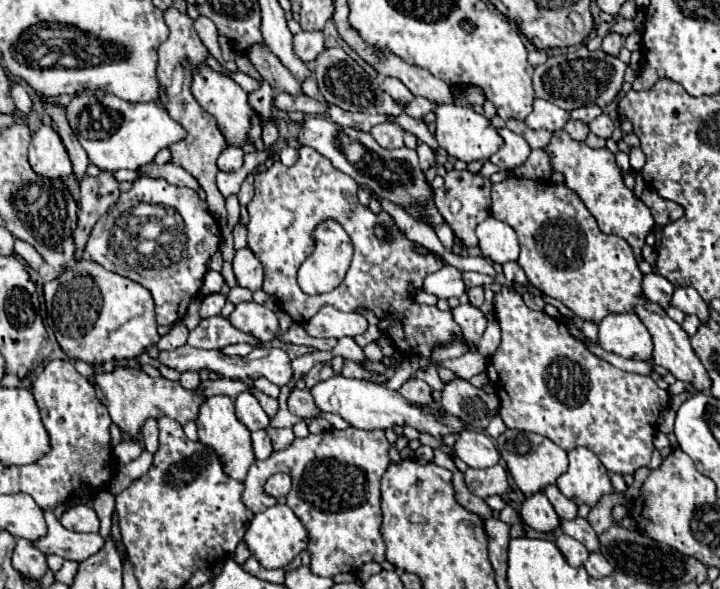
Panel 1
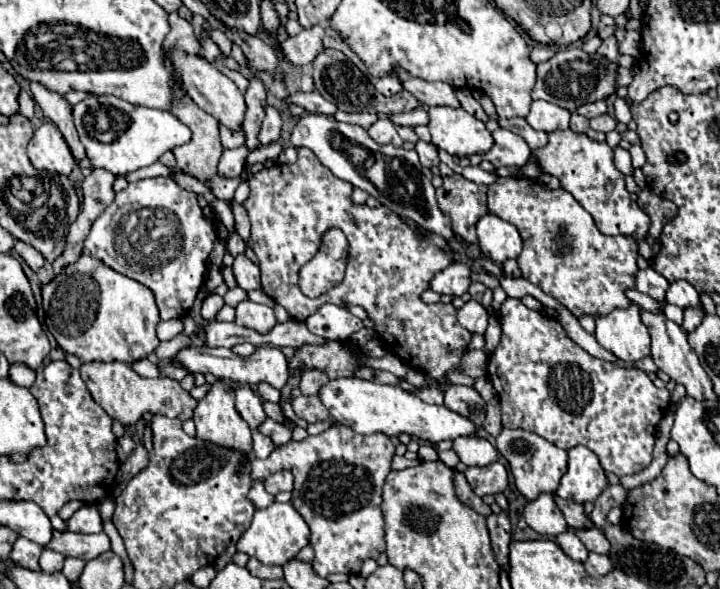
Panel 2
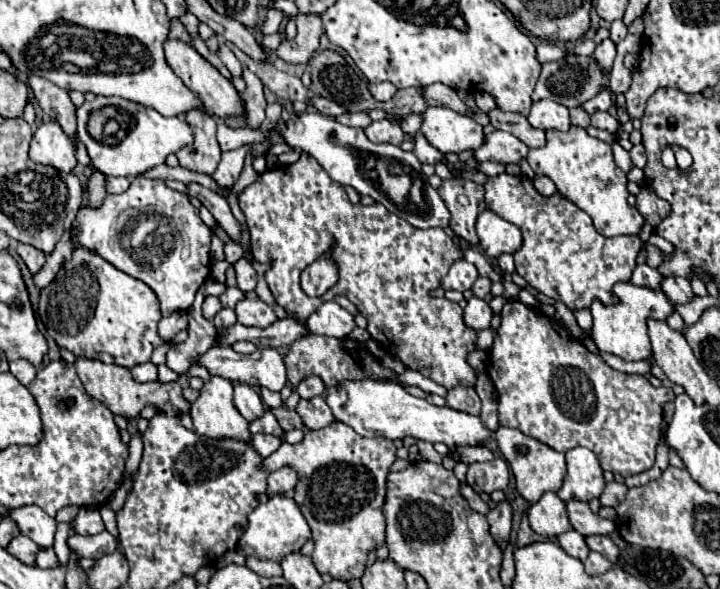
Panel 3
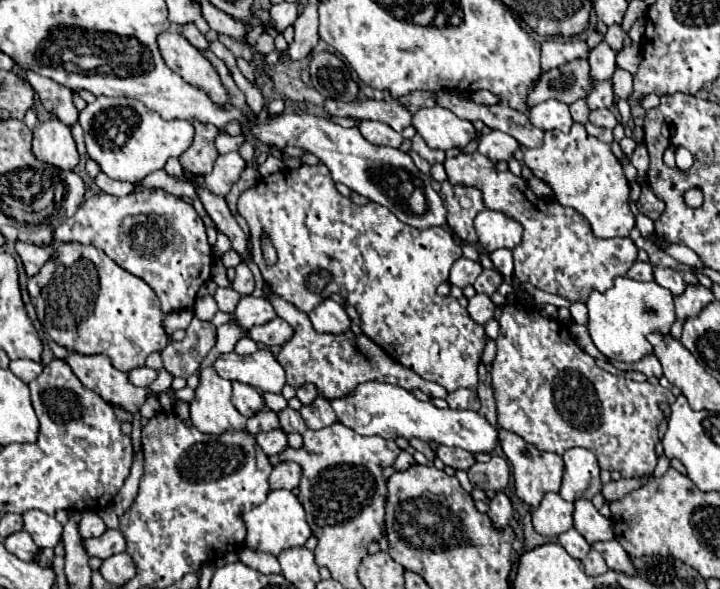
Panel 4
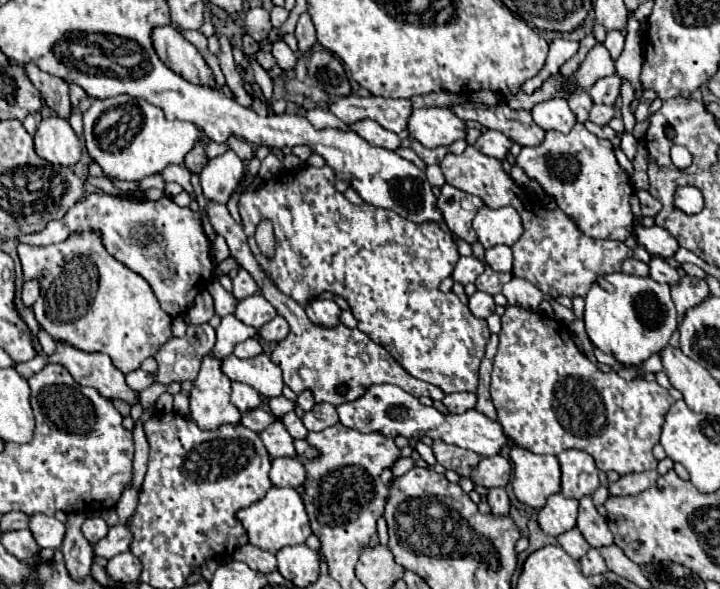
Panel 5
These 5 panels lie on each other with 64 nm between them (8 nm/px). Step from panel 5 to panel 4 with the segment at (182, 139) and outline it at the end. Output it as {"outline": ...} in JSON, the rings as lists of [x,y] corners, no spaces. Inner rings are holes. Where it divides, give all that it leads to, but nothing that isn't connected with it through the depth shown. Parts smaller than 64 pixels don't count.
{"outline":[[[98,96],[92,104],[88,104],[78,118],[80,126],[84,128],[84,142],[88,148],[88,156],[100,166],[100,170],[104,174],[108,174],[114,180],[128,180],[128,182],[138,182],[144,176],[162,170],[166,160],[172,156],[180,156],[194,140],[194,126],[188,120],[162,120],[158,112],[148,110],[142,102],[138,100],[130,100],[130,98],[106,98],[106,96]],[[116,106],[124,106],[130,108],[132,112],[136,112],[138,116],[138,126],[136,130],[128,136],[128,140],[122,146],[102,146],[98,142],[96,130],[94,130],[94,122],[96,116],[102,114],[108,108],[116,108]]]}

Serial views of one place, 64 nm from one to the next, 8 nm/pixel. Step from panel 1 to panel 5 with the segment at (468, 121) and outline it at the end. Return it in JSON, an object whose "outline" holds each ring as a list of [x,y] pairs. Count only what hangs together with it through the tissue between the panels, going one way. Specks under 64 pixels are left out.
{"outline":[[[420,108],[414,110],[408,122],[410,136],[426,148],[450,146],[466,138],[466,124],[448,108]]]}

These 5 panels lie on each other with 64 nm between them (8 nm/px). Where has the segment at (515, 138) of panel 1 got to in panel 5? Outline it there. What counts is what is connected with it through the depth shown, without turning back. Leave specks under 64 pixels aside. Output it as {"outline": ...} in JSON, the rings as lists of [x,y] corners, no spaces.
{"outline":[[[486,130],[486,132],[478,138],[478,142],[476,142],[474,146],[476,146],[482,154],[486,154],[486,156],[504,160],[506,154],[510,152],[512,144],[514,144],[514,142],[512,142],[508,136],[504,136],[502,132],[498,132],[498,130]]]}

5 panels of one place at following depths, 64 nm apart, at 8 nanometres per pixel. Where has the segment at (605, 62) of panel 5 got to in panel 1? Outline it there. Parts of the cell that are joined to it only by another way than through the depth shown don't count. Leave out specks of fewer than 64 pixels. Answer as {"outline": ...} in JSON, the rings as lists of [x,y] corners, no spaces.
{"outline":[[[616,32],[608,34],[608,36],[604,38],[604,42],[602,42],[602,50],[608,52],[608,54],[612,54],[612,56],[618,56],[620,48],[622,48],[622,36],[616,34]]]}

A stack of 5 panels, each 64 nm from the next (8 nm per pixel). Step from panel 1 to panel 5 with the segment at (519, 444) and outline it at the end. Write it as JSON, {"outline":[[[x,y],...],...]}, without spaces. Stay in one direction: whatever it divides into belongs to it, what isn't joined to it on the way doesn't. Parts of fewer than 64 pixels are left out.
{"outline":[[[510,444],[510,460],[514,464],[512,486],[520,502],[538,510],[546,504],[550,494],[560,490],[560,464],[556,456],[540,456]]]}

